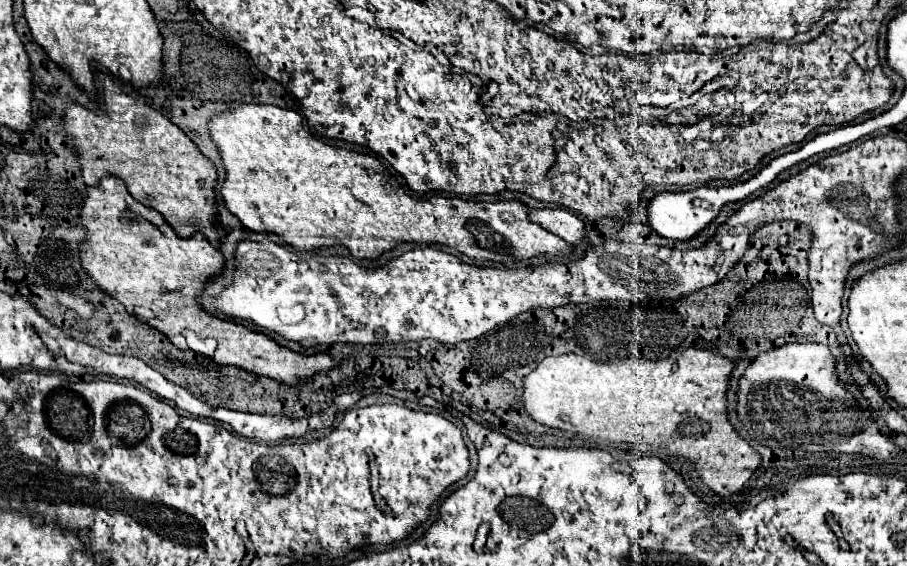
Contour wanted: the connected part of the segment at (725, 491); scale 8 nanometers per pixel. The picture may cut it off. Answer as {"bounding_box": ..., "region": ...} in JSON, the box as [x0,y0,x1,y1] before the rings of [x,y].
{"bounding_box":[524,348,762,497],"region":[[[688,348],[678,356],[658,360],[626,358],[622,362],[592,362],[578,354],[550,356],[524,378],[524,406],[536,422],[592,440],[658,442],[662,448],[692,460],[702,472],[704,484],[718,496],[727,497],[738,492],[762,464],[762,456],[738,436],[728,420],[726,390],[734,366],[734,360],[702,348]]]}

